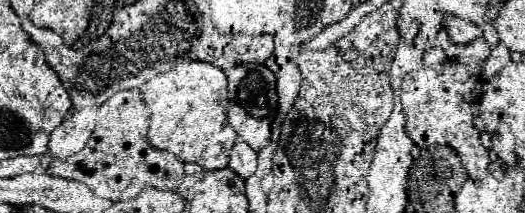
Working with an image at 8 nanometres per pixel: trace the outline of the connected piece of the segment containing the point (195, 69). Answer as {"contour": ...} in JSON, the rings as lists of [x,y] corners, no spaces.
{"contour":[[[185,58],[185,60],[179,60],[171,70],[147,80],[139,92],[141,92],[143,104],[149,110],[147,140],[153,148],[169,150],[171,154],[177,156],[177,160],[199,164],[205,170],[217,170],[217,168],[227,166],[229,150],[235,144],[235,132],[229,128],[225,120],[227,102],[225,102],[225,72],[223,70],[219,70],[217,66],[209,62]]]}

